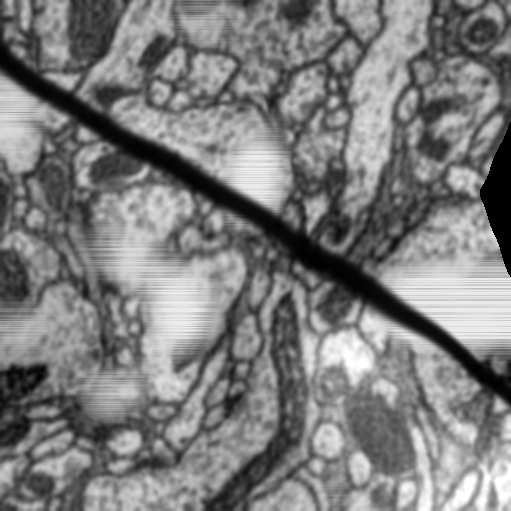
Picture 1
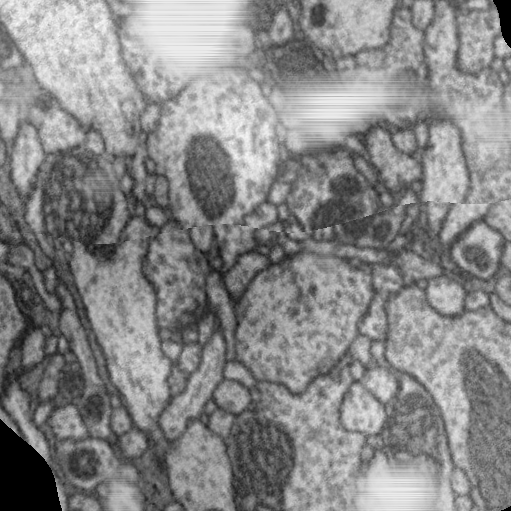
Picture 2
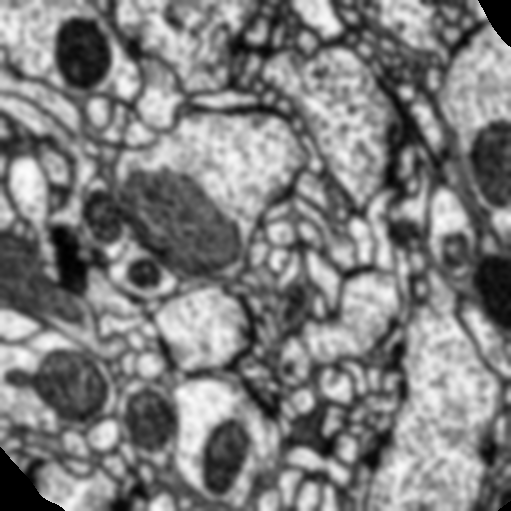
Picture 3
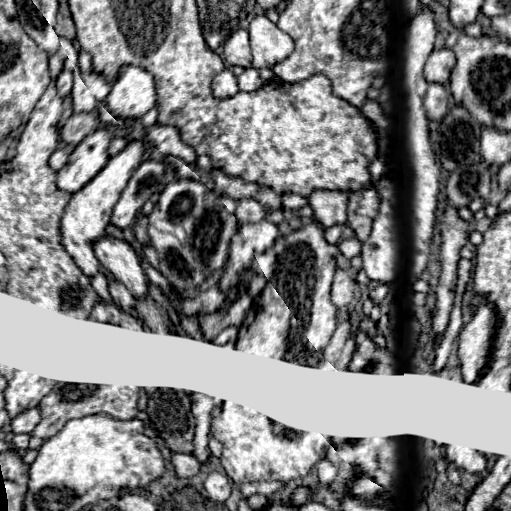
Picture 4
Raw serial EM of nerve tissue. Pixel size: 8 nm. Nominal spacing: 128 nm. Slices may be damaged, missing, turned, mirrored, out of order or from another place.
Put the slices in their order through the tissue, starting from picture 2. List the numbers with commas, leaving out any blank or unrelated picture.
2, 4, 1, 3

